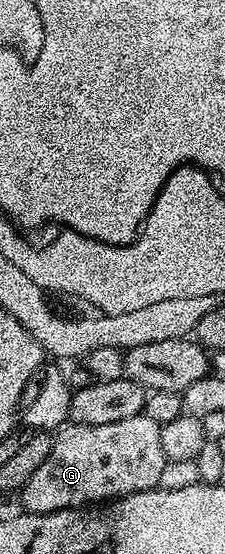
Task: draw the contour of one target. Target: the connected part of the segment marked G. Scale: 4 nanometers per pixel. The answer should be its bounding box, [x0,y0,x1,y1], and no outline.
[20,416,167,514]

